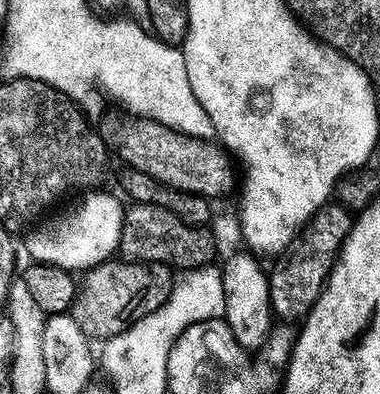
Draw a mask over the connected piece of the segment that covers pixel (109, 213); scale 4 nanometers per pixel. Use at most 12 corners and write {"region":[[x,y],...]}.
{"region":[[89,193],[29,235],[30,260],[88,273],[120,252],[126,208]]}

